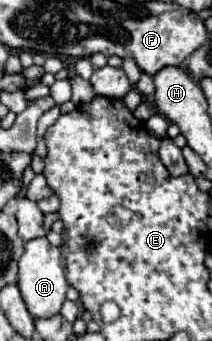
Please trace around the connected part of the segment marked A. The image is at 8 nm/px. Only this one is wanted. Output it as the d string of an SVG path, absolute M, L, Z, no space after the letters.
M33 238L25 242L25 252L19 260L17 286L33 318L49 318L51 314L57 314L61 310L61 304L65 302L65 292L69 288L65 280L65 268L61 264L61 250L51 246L47 238Z

